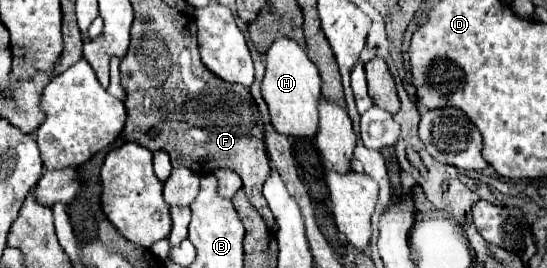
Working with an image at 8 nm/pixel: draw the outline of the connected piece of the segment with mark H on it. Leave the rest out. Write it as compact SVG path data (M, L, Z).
M276 38L266 52L266 74L262 82L262 98L270 108L270 120L274 130L280 134L292 134L298 138L314 136L318 132L318 98L320 98L320 76L306 50L292 38Z

